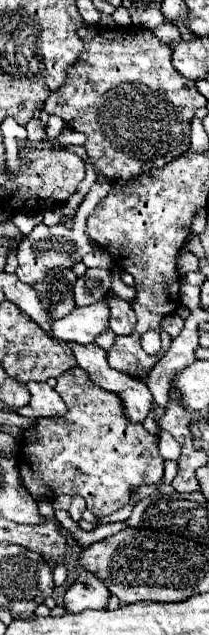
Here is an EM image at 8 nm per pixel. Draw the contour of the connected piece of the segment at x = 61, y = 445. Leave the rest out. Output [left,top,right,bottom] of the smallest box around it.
[18,368,164,516]

